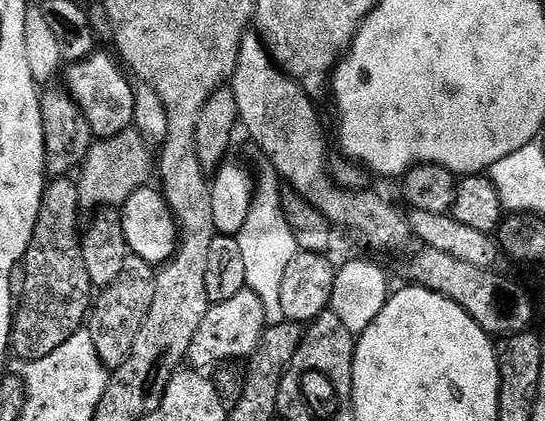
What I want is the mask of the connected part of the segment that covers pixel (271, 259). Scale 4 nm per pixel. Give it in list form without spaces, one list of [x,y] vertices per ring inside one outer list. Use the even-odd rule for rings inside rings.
[[[264,167],[253,185],[251,206],[247,218],[239,228],[237,238],[240,243],[242,258],[245,259],[246,288],[253,290],[261,299],[267,325],[279,325],[284,315],[281,311],[281,279],[285,279],[285,270],[293,263],[296,253],[300,252],[297,242],[293,239],[293,231],[289,231],[289,223],[283,210],[283,193],[281,178],[274,169]]]

